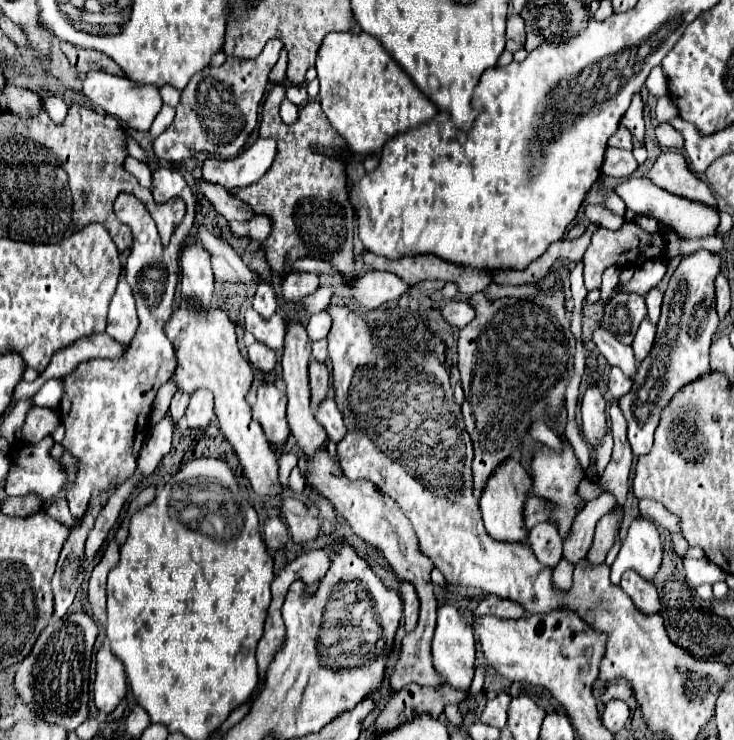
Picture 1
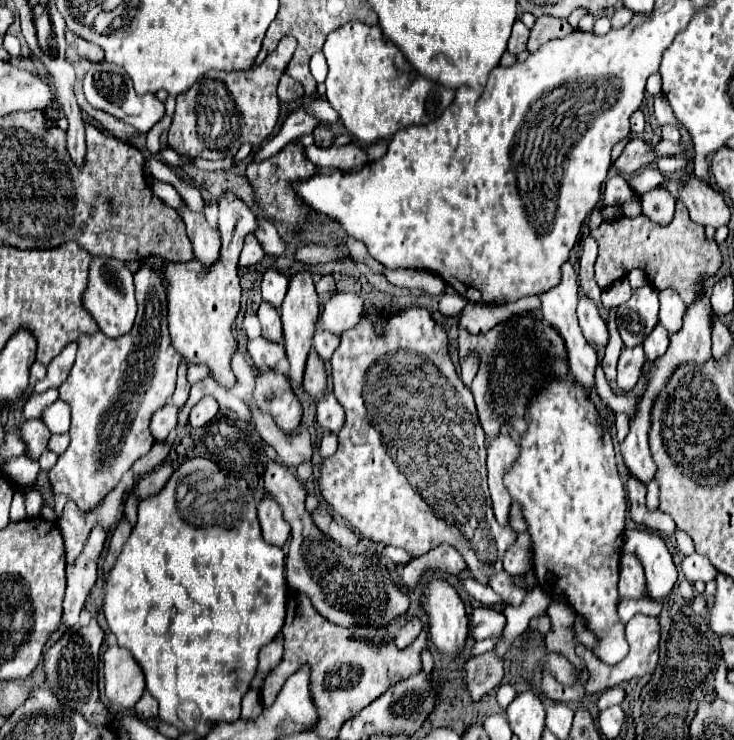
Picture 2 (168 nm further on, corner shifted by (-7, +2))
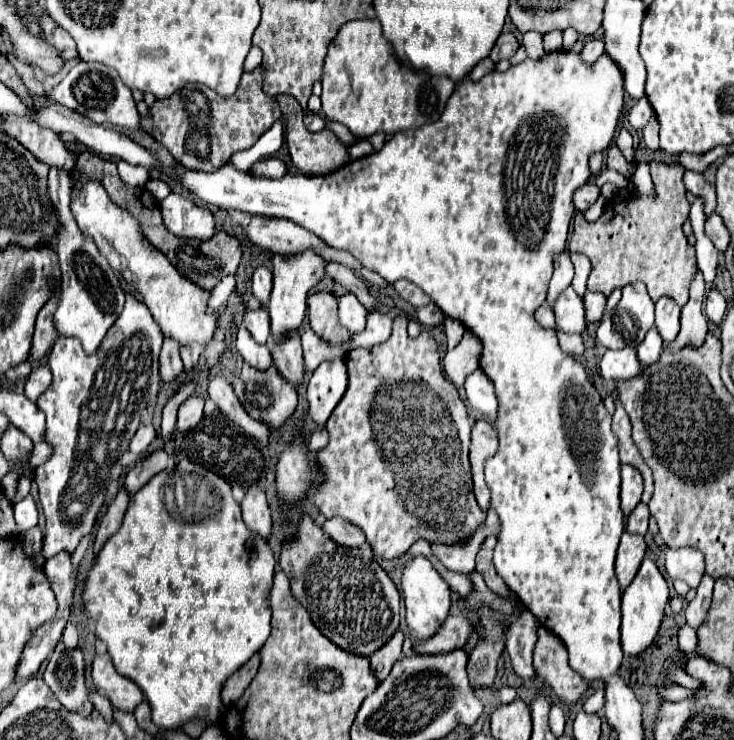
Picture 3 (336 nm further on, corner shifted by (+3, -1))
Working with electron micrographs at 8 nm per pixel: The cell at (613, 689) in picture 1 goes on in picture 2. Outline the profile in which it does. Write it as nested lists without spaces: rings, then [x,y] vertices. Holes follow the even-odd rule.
[[[614,687],[614,689],[608,689],[608,691],[604,691],[602,695],[600,695],[600,699],[598,699],[598,709],[602,711],[602,709],[608,709],[608,707],[612,707],[612,705],[620,705],[622,701],[624,701],[624,691],[620,689],[620,687]]]

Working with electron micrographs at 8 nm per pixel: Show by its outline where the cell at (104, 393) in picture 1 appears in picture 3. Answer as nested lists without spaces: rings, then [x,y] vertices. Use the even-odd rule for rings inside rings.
[[[126,294],[126,304],[114,326],[108,330],[96,354],[86,354],[80,346],[80,340],[60,336],[50,350],[48,366],[52,368],[54,382],[38,398],[38,408],[46,414],[46,442],[54,446],[52,458],[38,466],[34,480],[40,492],[40,504],[46,516],[46,532],[42,540],[42,554],[46,558],[54,556],[60,550],[74,552],[78,542],[92,530],[96,522],[98,508],[104,502],[104,494],[110,482],[118,480],[122,474],[120,458],[128,450],[130,440],[134,438],[140,418],[148,408],[150,396],[156,396],[160,390],[160,366],[158,356],[162,350],[164,336],[154,322],[148,306],[136,300],[132,294]],[[118,370],[128,370],[126,380],[118,380]]]

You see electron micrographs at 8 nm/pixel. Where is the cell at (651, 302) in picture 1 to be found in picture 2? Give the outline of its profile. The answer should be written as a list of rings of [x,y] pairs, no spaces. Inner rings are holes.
[[[674,289],[660,291],[660,323],[668,333],[676,333],[682,327],[686,305]]]

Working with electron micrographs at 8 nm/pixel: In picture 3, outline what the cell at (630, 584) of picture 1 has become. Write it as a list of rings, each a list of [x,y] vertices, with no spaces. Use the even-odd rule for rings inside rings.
[[[624,532],[616,556],[616,580],[620,584],[620,590],[624,590],[634,580],[644,554],[646,554],[644,538],[638,534]]]

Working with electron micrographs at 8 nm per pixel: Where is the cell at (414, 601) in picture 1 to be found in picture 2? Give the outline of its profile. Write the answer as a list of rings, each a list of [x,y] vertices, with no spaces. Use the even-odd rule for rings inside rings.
[[[410,619],[410,621],[400,629],[400,633],[394,637],[394,645],[396,645],[398,649],[406,649],[406,647],[420,635],[420,631],[422,631],[420,621],[418,621],[418,619]]]

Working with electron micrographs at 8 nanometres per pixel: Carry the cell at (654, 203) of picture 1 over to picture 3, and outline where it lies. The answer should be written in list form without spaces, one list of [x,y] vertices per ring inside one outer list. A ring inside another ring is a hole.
[[[588,182],[584,184],[582,188],[576,190],[576,196],[574,196],[574,204],[576,204],[576,210],[584,212],[588,210],[600,196],[600,188],[594,184],[594,182]]]

